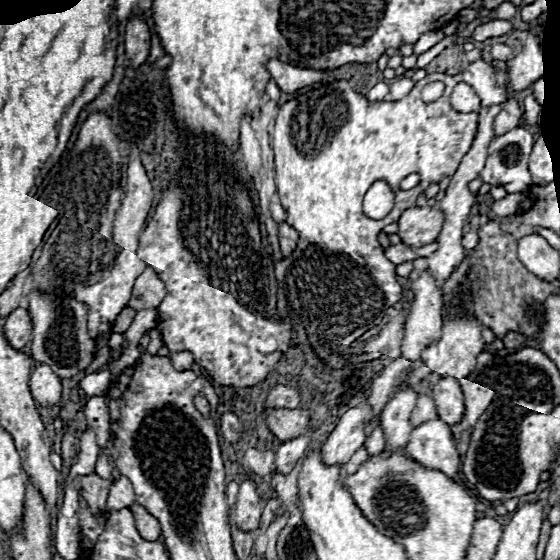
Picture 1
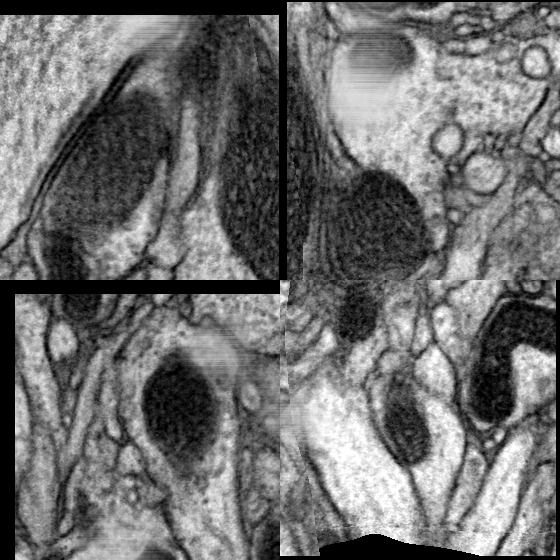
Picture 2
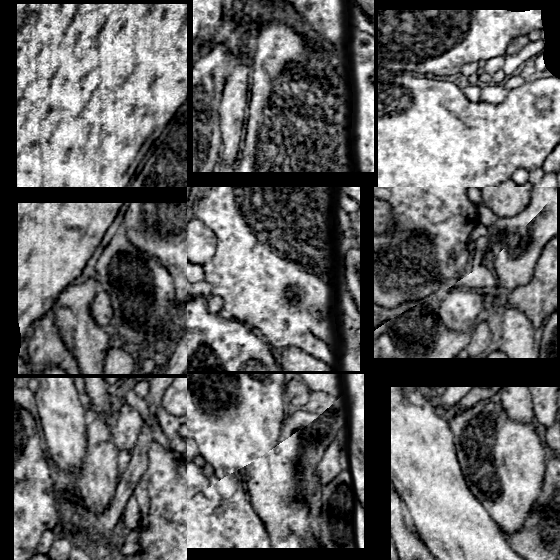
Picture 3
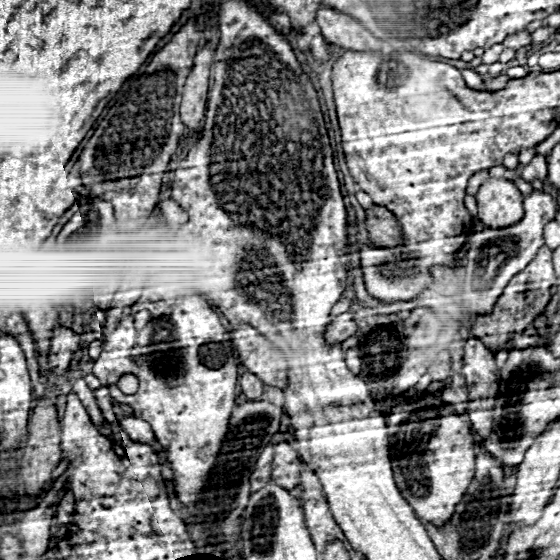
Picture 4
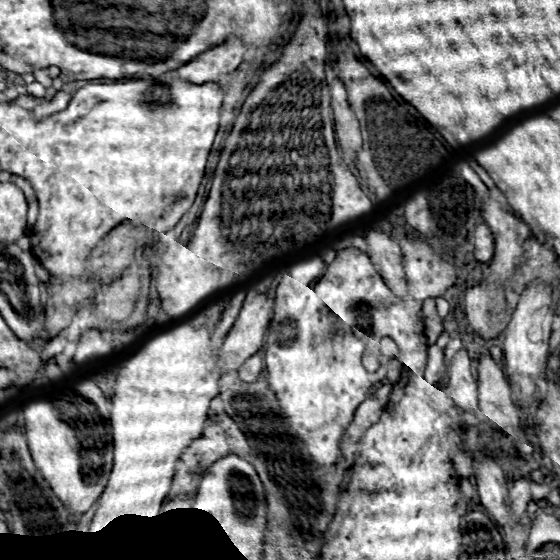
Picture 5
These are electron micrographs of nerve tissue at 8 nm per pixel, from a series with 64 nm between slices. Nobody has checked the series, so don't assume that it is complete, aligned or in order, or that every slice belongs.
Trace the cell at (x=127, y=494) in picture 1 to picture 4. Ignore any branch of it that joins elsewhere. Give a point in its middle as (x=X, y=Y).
(x=139, y=431)

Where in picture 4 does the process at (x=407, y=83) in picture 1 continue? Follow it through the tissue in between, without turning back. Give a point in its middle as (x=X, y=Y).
(x=495, y=83)

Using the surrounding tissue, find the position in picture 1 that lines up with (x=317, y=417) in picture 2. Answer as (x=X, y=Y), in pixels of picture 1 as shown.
(x=308, y=495)

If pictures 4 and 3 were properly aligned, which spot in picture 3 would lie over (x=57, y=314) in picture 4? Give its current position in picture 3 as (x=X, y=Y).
(x=105, y=334)

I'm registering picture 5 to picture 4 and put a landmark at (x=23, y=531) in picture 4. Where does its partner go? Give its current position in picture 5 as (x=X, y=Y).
(x=501, y=481)

